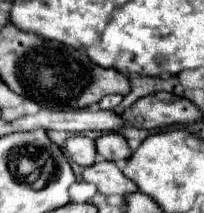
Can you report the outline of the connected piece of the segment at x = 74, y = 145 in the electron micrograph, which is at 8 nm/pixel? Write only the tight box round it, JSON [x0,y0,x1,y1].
[64,135,96,167]

